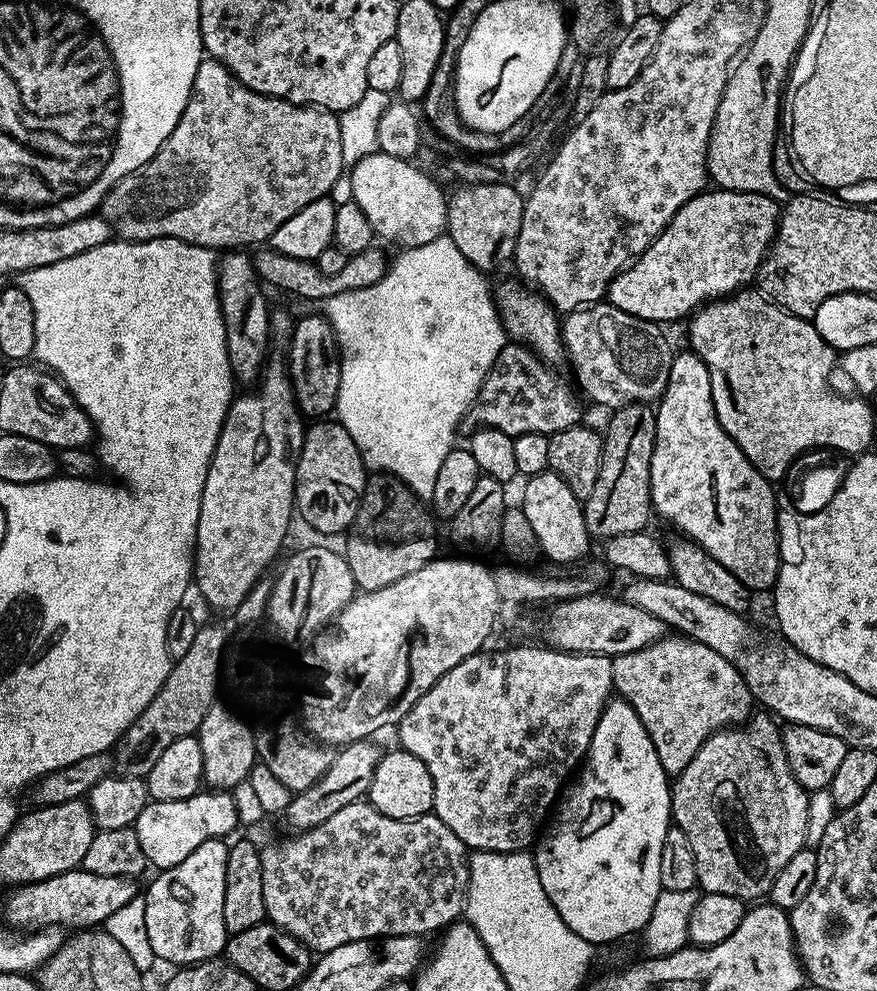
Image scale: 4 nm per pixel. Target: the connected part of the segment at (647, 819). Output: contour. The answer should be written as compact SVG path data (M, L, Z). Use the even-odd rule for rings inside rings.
M619 698L609 699L602 718L598 718L598 726L594 730L594 738L588 748L586 764L592 767L592 780L582 781L568 797L565 795L559 801L550 823L543 829L539 839L535 841L534 855L538 878L542 878L542 890L546 890L546 898L550 898L550 902L554 902L554 910L558 910L558 914L562 914L562 922L566 922L566 926L570 926L570 930L574 930L574 934L586 938L586 942L590 942L593 946L600 946L600 944L612 944L615 940L630 935L631 932L639 933L646 926L646 922L654 910L654 902L660 897L662 891L660 887L662 842L666 842L666 834L673 823L672 790L670 777L667 772L662 770L662 762L658 762L658 750L654 750L654 742L650 742L650 734L646 734L646 726L642 726L636 711L625 700Z

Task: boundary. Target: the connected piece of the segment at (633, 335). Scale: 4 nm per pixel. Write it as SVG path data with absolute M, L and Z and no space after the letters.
M607 302L592 304L589 308L567 313L562 320L562 339L567 363L572 363L572 372L580 383L579 391L585 397L588 395L594 403L608 408L607 410L615 410L623 404L659 401L660 395L668 385L674 355L674 348L668 345L668 340L660 333L660 328L659 323L634 318L634 314L626 314L626 310L618 310Z

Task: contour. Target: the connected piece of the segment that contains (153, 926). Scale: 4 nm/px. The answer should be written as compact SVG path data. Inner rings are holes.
M214 838L202 842L182 862L157 871L152 885L143 893L146 906L146 931L151 949L157 961L187 966L201 964L203 960L217 959L225 951L230 933L222 918L222 902L226 902L226 858L229 857L229 843L225 839Z

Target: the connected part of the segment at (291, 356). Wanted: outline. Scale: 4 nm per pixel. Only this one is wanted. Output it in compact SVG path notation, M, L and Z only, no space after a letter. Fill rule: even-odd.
M323 314L304 316L293 323L290 339L286 367L292 378L296 404L305 417L327 417L336 407L340 385L340 348L332 333L332 324Z

